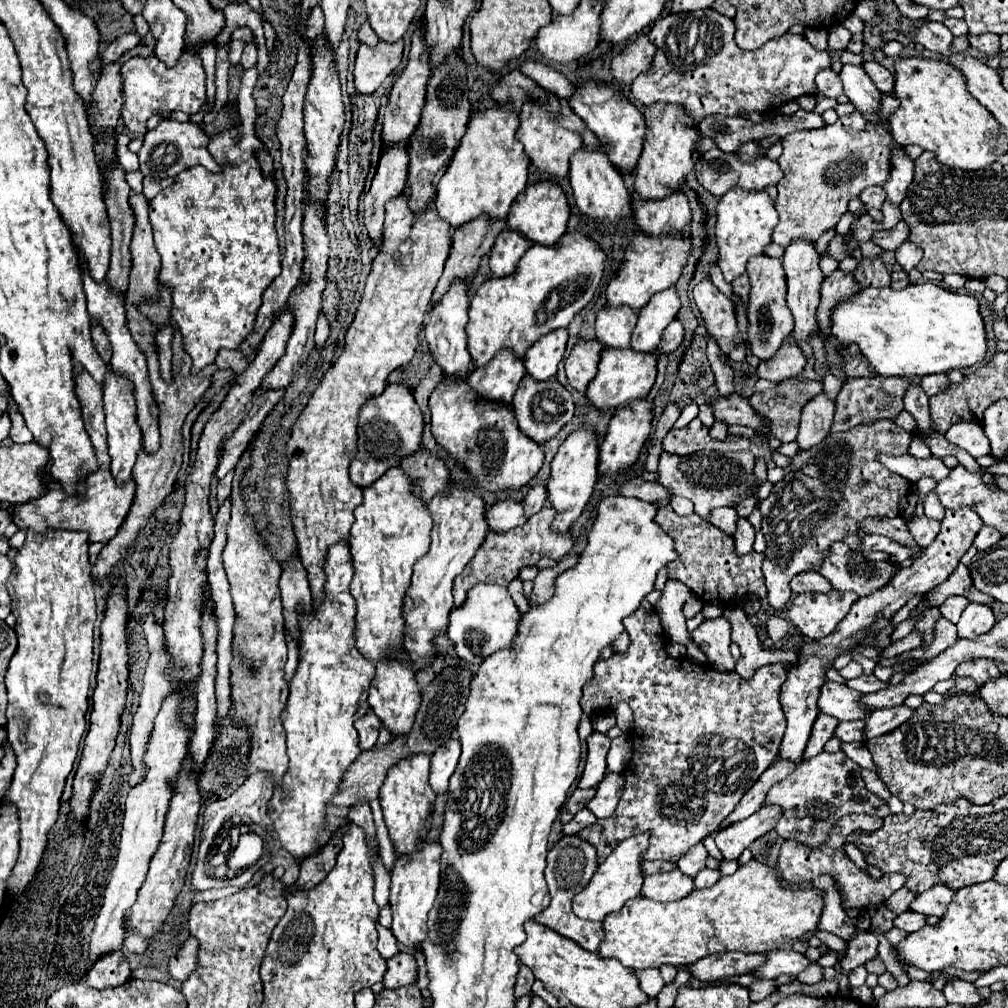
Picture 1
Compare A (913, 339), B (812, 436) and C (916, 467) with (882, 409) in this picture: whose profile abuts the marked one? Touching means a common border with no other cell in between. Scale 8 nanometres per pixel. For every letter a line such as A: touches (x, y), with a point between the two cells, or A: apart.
A: touches (893, 376)
B: touches (833, 416)
C: apart

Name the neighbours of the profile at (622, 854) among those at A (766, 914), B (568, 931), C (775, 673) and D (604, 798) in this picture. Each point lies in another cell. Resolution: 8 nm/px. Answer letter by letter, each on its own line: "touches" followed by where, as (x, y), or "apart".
A: touches (620, 908)
B: touches (579, 893)
C: touches (629, 837)
D: apart

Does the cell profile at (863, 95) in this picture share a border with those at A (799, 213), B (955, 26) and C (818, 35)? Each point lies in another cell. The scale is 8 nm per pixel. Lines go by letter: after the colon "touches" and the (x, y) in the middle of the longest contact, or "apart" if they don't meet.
A: touches (878, 112)
B: apart
C: apart

